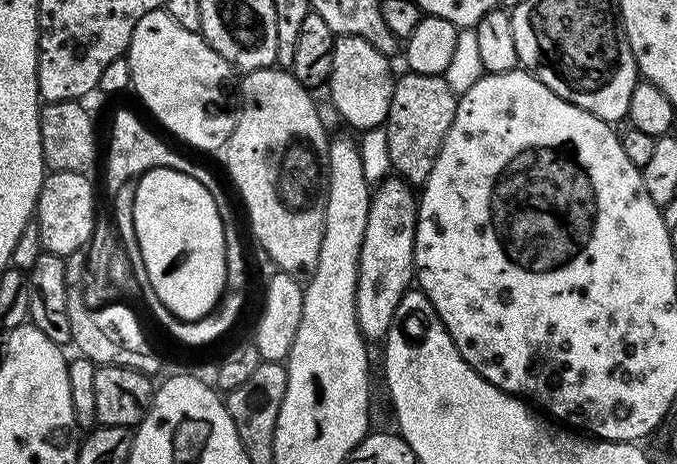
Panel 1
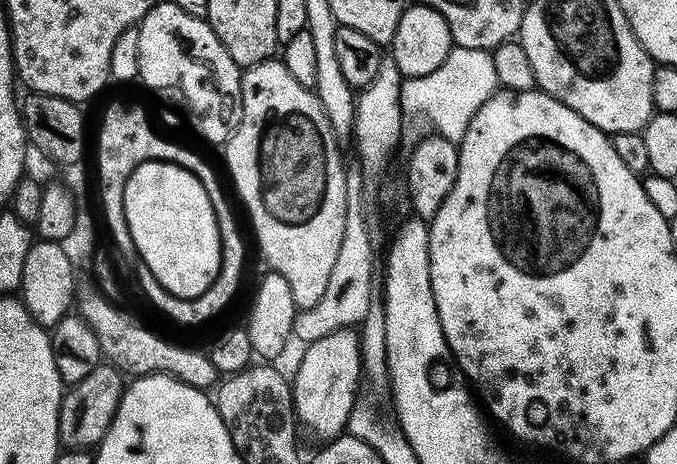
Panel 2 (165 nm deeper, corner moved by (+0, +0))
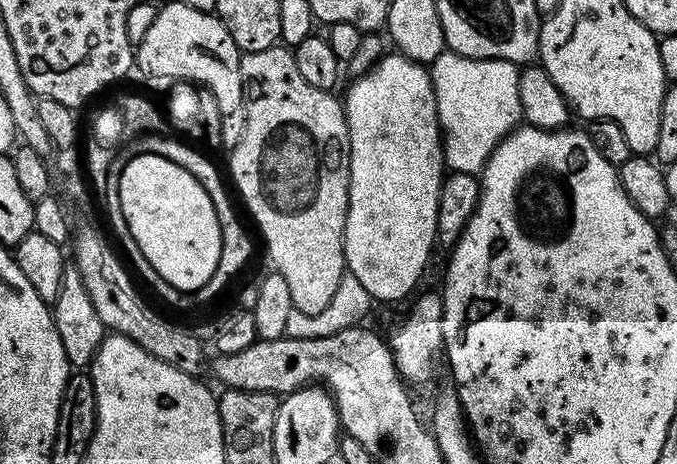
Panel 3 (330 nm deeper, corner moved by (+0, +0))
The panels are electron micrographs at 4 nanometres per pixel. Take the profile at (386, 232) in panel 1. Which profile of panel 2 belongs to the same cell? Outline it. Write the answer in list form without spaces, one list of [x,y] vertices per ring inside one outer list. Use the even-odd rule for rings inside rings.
[[[355,327],[338,329],[324,338],[309,343],[304,348],[304,357],[296,368],[296,377],[291,377],[292,401],[296,407],[296,419],[299,427],[304,428],[320,442],[331,442],[348,427],[351,410],[358,403],[356,387],[362,382],[362,365],[360,354],[360,332]]]

